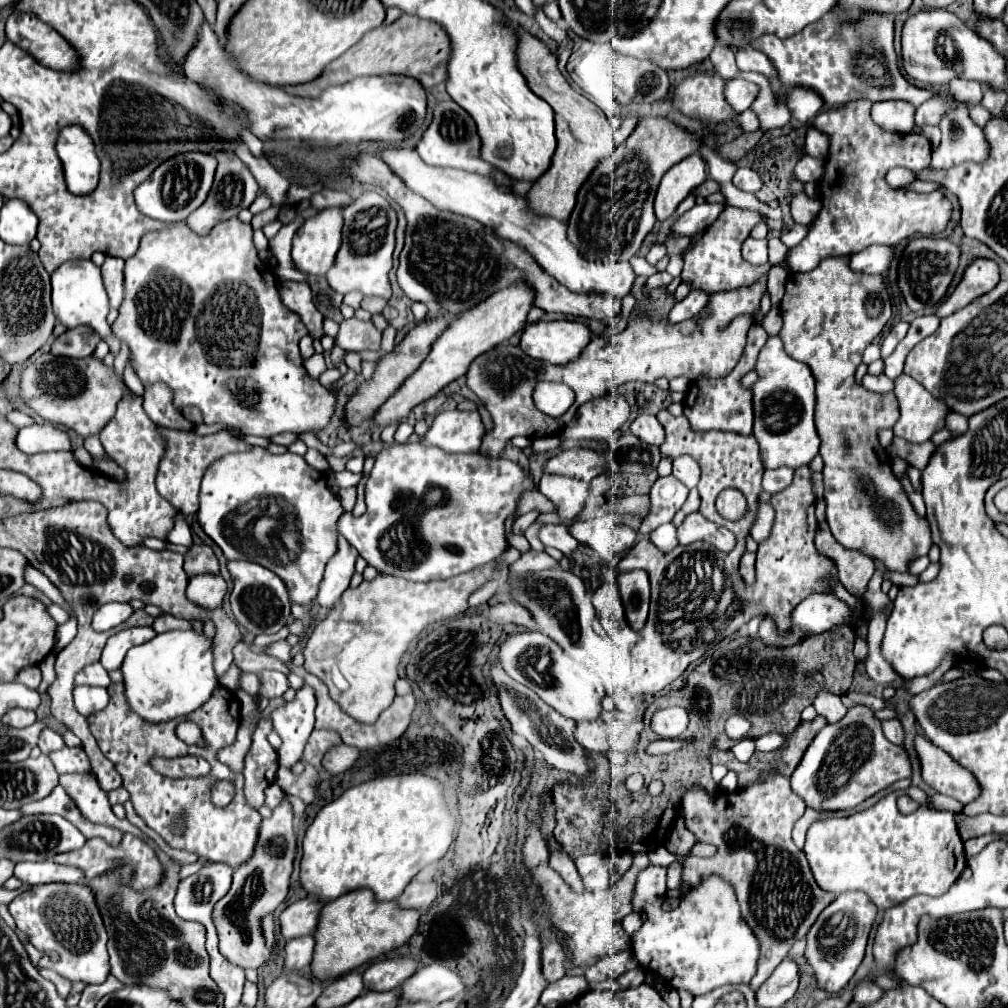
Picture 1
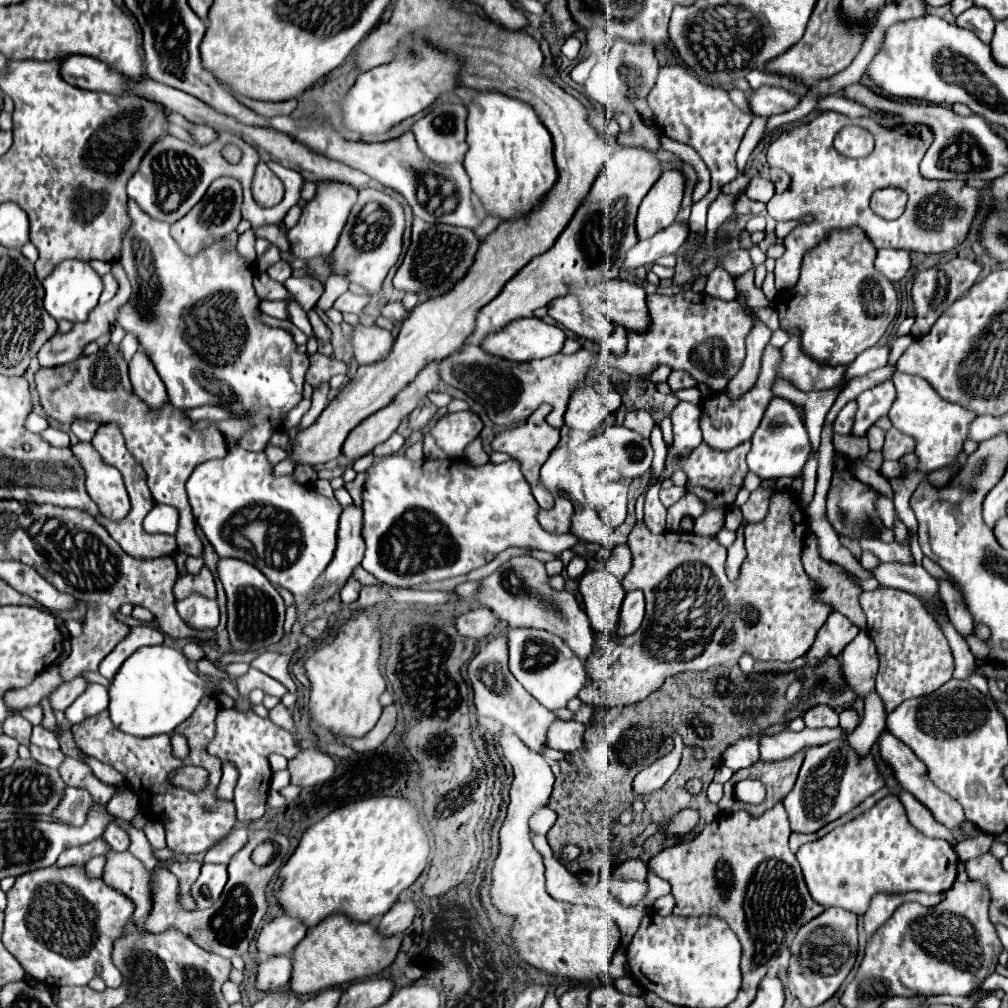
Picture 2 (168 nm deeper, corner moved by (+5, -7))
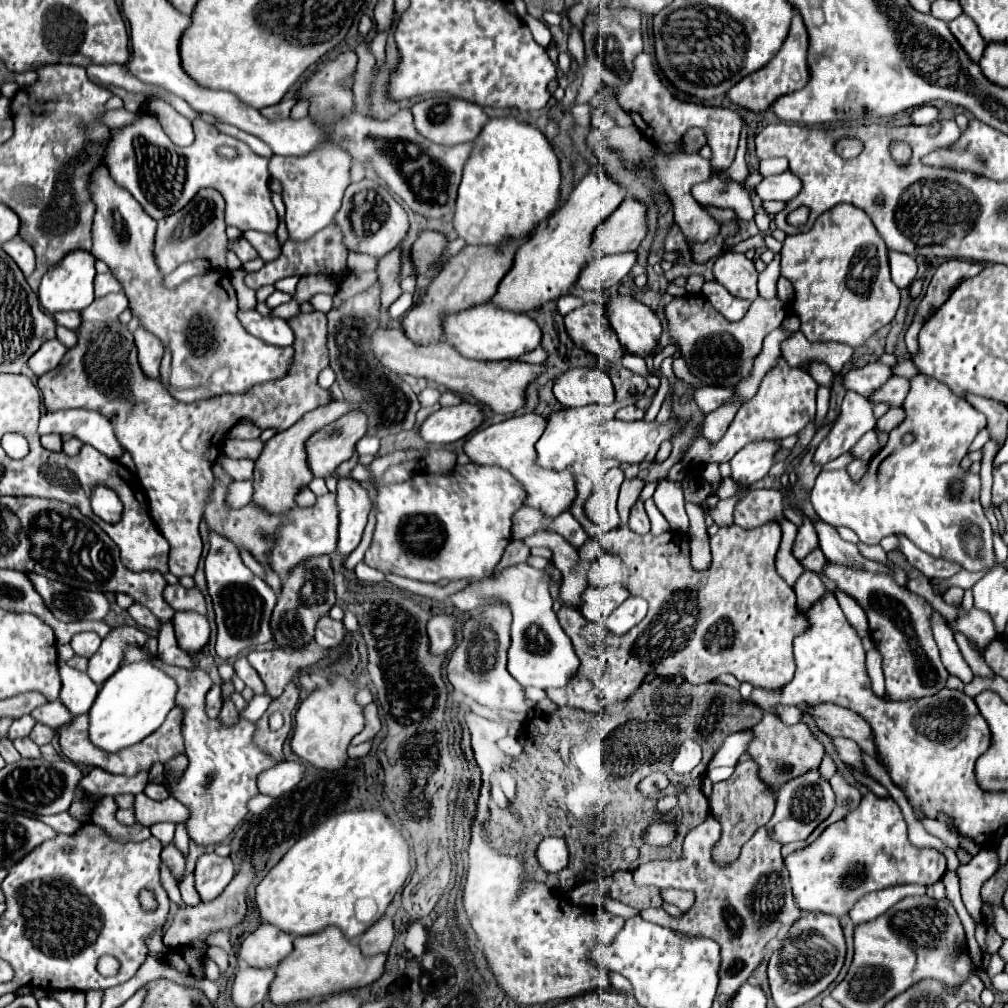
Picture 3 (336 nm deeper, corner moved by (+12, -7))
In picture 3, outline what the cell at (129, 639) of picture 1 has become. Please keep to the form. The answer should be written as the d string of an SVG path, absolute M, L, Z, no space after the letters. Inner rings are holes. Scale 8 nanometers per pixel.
M118 626L114 628L108 638L102 642L98 652L88 660L88 676L102 686L120 666L124 646L144 646L148 634L136 626Z

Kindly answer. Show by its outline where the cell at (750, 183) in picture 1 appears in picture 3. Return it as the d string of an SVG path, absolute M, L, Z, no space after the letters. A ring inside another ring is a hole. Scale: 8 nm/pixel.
M786 170L778 176L768 176L756 186L756 192L762 200L784 200L784 202L788 202L794 196L798 196L800 190L802 190L802 180L792 170Z

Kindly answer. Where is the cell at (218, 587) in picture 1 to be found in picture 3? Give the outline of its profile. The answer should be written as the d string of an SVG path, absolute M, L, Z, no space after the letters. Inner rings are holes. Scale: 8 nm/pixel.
M176 612L172 618L178 646L188 654L198 654L210 638L210 626L206 616L196 616L196 612Z

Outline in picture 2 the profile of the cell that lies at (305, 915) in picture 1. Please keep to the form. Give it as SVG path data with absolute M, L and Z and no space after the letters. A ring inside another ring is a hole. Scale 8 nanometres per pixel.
M277 916L271 922L267 922L257 938L257 948L259 952L271 954L271 956L281 956L281 954L291 954L295 946L305 938L307 926L289 916Z

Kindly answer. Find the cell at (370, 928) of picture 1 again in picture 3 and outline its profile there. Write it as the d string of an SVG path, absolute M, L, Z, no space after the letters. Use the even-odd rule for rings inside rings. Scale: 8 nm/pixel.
M326 928L318 934L298 936L298 938L294 938L294 950L290 952L290 956L286 960L282 960L282 964L276 966L276 978L270 984L270 1002L276 1006L282 1006L282 1004L306 1002L306 1000L322 998L328 994L338 994L338 992L362 988L362 986L372 984L374 980L378 980L382 976L384 962L386 962L386 954L378 954L378 956L370 956L370 958L362 956L358 952L358 946L352 944L350 940L346 940L342 936L342 932L338 932L338 928Z

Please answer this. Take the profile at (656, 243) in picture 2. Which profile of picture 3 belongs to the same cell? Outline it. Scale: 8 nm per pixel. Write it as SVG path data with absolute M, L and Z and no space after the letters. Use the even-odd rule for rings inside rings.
M624 252L624 254L594 258L580 272L574 288L598 290L598 292L608 290L610 286L618 284L634 264L636 264L636 252Z

